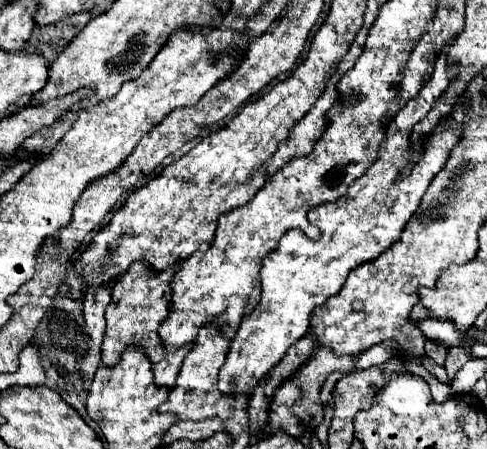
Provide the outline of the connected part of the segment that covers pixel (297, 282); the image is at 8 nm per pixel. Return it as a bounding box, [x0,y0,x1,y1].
[219,37,461,393]

